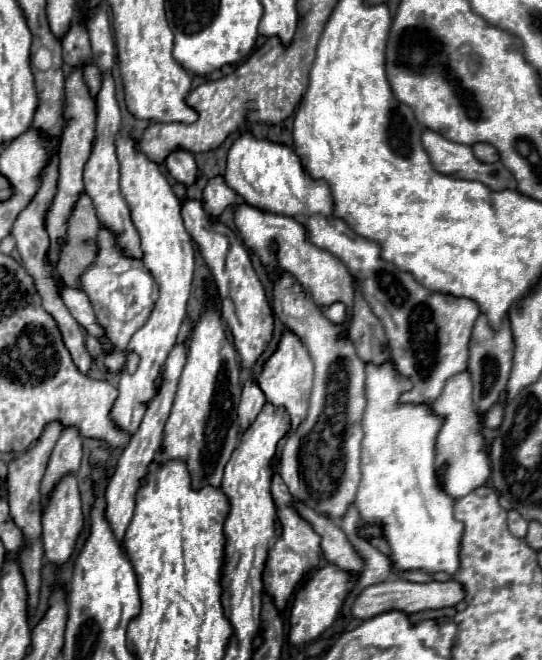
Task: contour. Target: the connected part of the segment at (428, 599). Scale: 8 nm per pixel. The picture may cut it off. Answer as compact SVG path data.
M389 578L387 582L381 582L381 584L365 588L355 598L351 612L359 620L373 618L373 616L377 616L381 612L387 612L387 610L403 610L407 614L417 614L417 612L423 612L423 610L429 610L429 608L451 608L451 606L457 606L463 598L465 598L465 590L455 580L447 580L447 582L431 580L431 582L417 584L417 582L401 580L401 578L399 580L397 578Z

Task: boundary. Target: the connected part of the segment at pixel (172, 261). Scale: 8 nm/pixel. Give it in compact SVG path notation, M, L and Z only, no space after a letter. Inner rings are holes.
M117 134L115 150L117 150L119 174L121 174L119 188L131 210L131 220L141 236L143 264L151 270L159 286L159 298L153 314L133 334L127 346L129 352L135 352L139 356L137 372L129 374L127 370L121 370L121 378L117 386L119 394L109 414L109 418L117 428L133 436L143 420L147 402L155 396L155 380L159 376L161 366L165 364L169 350L175 346L179 326L187 316L187 298L189 298L191 280L193 280L193 240L183 226L181 202L173 194L161 166L149 160L141 150L137 150L137 140L133 140L131 134Z

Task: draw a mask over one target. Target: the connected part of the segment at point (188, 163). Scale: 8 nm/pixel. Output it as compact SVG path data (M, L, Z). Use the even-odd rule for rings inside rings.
M173 150L171 154L167 154L167 158L163 160L165 168L169 170L169 174L177 180L183 182L185 186L195 182L197 176L197 164L191 152L187 150Z

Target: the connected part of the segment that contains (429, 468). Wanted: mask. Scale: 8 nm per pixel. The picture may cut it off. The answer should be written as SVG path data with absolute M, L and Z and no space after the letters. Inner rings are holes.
M391 360L383 364L365 364L365 412L363 412L363 454L361 454L361 484L357 488L355 506L361 514L361 518L371 524L379 526L383 532L383 538L391 546L391 560L393 570L405 572L405 570L423 570L427 574L445 572L455 574L459 570L459 546L463 538L463 522L455 520L453 506L455 500L445 494L441 488L441 482L435 474L435 438L443 426L443 420L431 404L413 404L413 402L401 402L401 394L409 392L413 384L409 378L401 376Z

